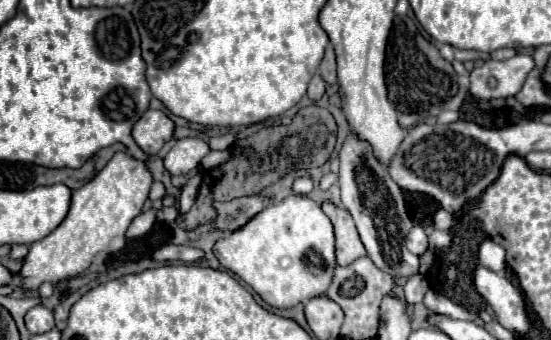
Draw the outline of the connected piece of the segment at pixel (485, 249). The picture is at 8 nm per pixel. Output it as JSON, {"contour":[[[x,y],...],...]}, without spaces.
{"contour":[[[490,238],[484,240],[480,244],[478,250],[478,260],[482,266],[488,266],[494,272],[504,272],[506,270],[506,262],[504,262],[504,248],[494,244]]]}

